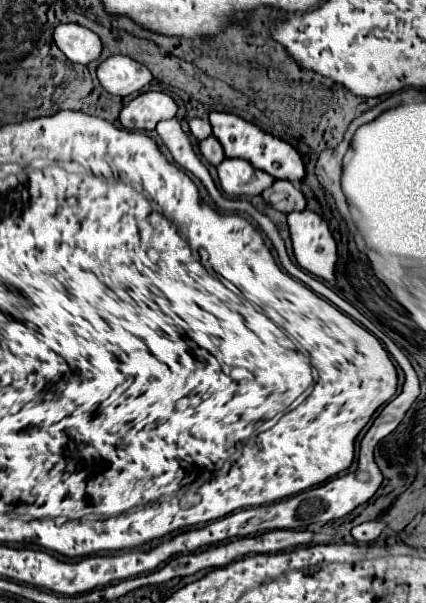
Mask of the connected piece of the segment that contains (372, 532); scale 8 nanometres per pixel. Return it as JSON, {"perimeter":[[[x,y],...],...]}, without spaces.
{"perimeter":[[[366,521],[366,523],[356,525],[350,533],[352,533],[352,537],[354,537],[356,541],[360,541],[360,543],[370,543],[370,541],[374,541],[374,539],[382,533],[384,527],[386,527],[386,523],[382,523],[382,521]]]}

